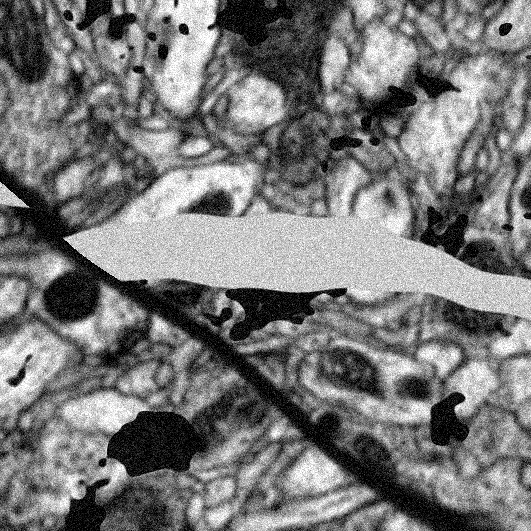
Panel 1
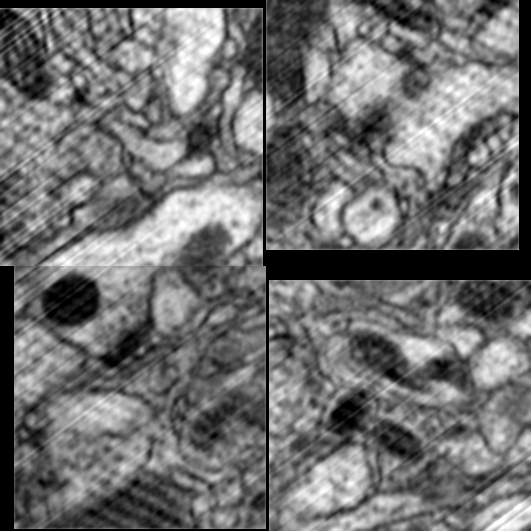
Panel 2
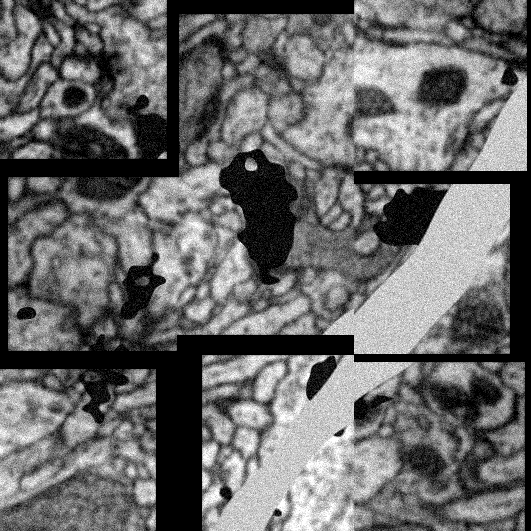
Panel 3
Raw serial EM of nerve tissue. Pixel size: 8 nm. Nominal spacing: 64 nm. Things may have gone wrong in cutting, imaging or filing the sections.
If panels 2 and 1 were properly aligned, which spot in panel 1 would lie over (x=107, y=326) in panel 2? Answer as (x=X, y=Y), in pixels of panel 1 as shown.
(x=106, y=323)

